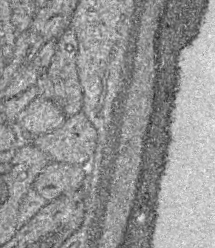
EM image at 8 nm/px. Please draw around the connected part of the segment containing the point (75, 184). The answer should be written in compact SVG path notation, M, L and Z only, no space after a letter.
M50 162L38 175L34 188L48 202L81 190L87 182L87 167Z

